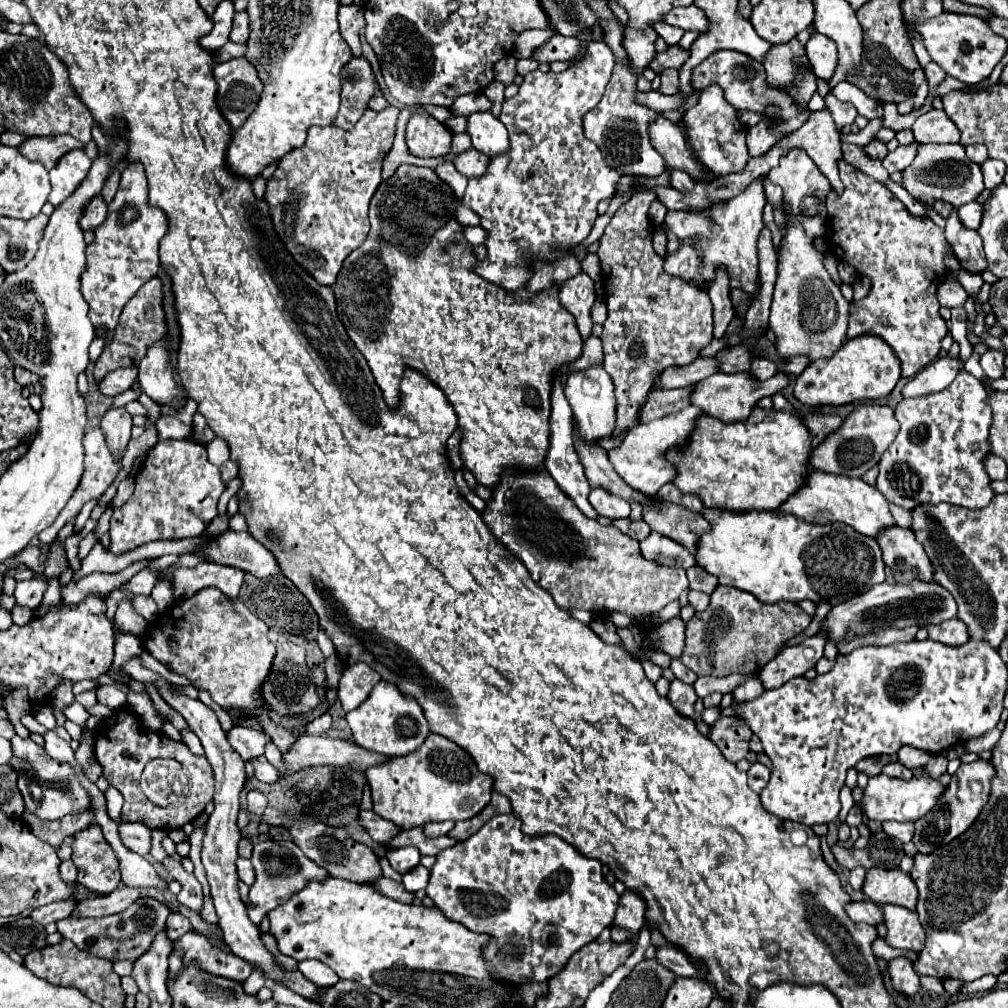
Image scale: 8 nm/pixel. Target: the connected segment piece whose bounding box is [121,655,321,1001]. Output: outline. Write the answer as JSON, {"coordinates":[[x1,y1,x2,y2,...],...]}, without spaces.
{"coordinates":[[139,655,131,657,127,663,121,665,121,669,135,681,143,683,143,685,155,685,159,695,163,697,163,701,175,709,189,725,189,729,199,737,205,753,207,753,207,759,213,767,213,775,215,775,215,793,213,793,213,803,215,803,215,809,213,813,209,815,209,821,207,821,207,827,205,827,205,837,203,837,203,849,201,849,201,863,205,867,205,873,207,873,207,881,211,885,211,897,213,897,213,903,215,903,215,911,217,911,217,917,219,917,219,927,223,929,223,941,227,943,227,947,231,949,233,955,241,957,243,961,259,967,265,975,269,975,269,979,273,979,275,983,295,991,297,995,309,999,309,1001,317,1001,319,997,319,991,321,987,317,987,315,983,311,983,309,979,303,977,301,971,297,969,285,969,269,951,267,947,263,945,261,937,259,937,259,929,249,921,249,917,245,917,245,903,239,899,239,893,237,893,237,869,235,869,235,859,239,857,237,855,237,843,241,839,241,831,237,827,237,811,239,811,239,795,241,795,241,789,245,787,245,781,247,781,247,773,245,773,245,761,239,757,239,753,229,745,213,709,209,709,207,705,203,705,199,699,191,699,187,695,183,695,181,691,173,689,173,685,163,679,159,673,147,669,141,665,141,659]]}

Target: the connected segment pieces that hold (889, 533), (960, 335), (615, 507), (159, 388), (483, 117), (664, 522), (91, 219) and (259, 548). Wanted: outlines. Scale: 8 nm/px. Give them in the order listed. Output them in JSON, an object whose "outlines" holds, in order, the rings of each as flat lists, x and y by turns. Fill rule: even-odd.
{"outlines":[[[895,525,893,529,885,529,877,543,883,551,885,565,895,577,895,583,911,583,915,579,933,583,935,569,913,531]],[[953,307,951,309,951,335,953,335,953,341,959,345,959,357,963,359,963,361,967,361,969,359,969,355,973,353,973,345,969,343,969,339,967,339,967,329,965,329,965,317,967,317,967,313,965,313,965,309,963,307]],[[595,487,589,493,589,503,593,505,593,509,601,515,601,517,609,517,609,519,621,519,621,517,629,517,629,503,623,501,621,497,609,493,607,489]],[[165,335,157,343,153,343,141,363,139,369,139,385,141,389,157,403,161,405,175,405,183,393,177,389,177,383,173,379,173,367,169,363,169,337]],[[475,111,467,115,467,129,473,149,493,157,495,153,505,153,509,147,509,133,505,125,493,117,491,111]],[[649,497,649,499,653,501,655,509,643,507,643,521,653,531,663,533,665,537,685,545,695,555,695,543,699,533,709,531,709,523,701,517,701,513,693,513,683,505,675,505,659,497]],[[95,197,91,201,91,205,85,207,83,211,83,217,81,217,81,229,83,231,94,230,105,221,107,217,107,205,101,197]],[[225,531,217,535,217,539,207,547,199,547,195,555,205,555,209,563,243,569,259,579,267,579,279,573,279,563,273,553,255,541,249,533]]]}

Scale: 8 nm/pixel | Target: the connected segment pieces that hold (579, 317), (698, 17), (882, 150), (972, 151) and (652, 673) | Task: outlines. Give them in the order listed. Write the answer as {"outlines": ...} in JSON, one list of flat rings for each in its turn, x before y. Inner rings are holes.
{"outlines":[[[579,273,575,277,571,277,559,291,559,299,563,303,565,309,569,309,569,313,575,317,575,325,581,333,583,339,587,339,591,335,591,307,595,301,595,289,593,289,593,281,585,275]],[[689,5,689,7,675,7,671,9,665,17,663,17,665,23,669,25,677,25,685,31,697,31,697,33,703,33,707,29,707,17,705,13,701,13,701,9,697,9,695,5]],[[871,141,871,143,867,143,865,147,863,147,863,151,865,151,865,155,869,157,869,159,883,159,885,155,887,155,887,145,885,143,881,143,881,141]],[[967,145,965,151,967,151,967,157,971,161,975,161,977,165,983,165,987,161,987,149,985,149,985,145]],[[643,659,643,661,641,661,641,665,643,665,643,669,645,669,647,679,649,679,649,681,653,681,653,683,655,683,655,681,661,677,661,673,663,673,663,669,661,669,659,665,651,663,649,659]]]}

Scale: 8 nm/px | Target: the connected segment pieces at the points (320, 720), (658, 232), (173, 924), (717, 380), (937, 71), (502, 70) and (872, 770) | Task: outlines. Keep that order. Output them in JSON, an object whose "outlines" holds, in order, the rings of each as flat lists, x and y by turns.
{"outlines":[[[323,713,321,717,317,717,311,725,309,725,309,733,311,735,323,735,327,733,331,727,331,715,329,713]],[[655,229,655,233,653,233,653,249,655,249,655,253,663,257,667,253,665,245,667,245,667,237,665,237,663,229]],[[171,913,169,919,167,919,167,927,165,927,165,929,167,929,167,933,169,933,169,939,177,941,177,939,181,939,185,933,191,931,191,923,189,923,189,919,183,917,181,913]],[[715,373,713,377,707,377,705,381,697,383,697,389,693,391,693,401,691,403,701,407,707,415,717,417,717,419,721,419,725,423,729,423,729,421,745,421,759,399,773,397,775,393,785,389,787,385,789,385,789,377,785,373,777,373,769,381,757,381,751,373,733,373,733,375]],[[927,63,925,67,923,67,923,71,925,71,925,75,927,75,927,81,929,81,929,91,935,91,937,89,937,85,943,81,943,77,945,77,945,71,937,65,937,63]],[[515,57,501,59,501,61,495,65,495,79,501,81,501,83,505,83,505,85,509,85,509,83,515,79,515,75,517,75,515,65,517,65,517,59,515,59]],[[889,755,889,757,867,757,865,761,859,761,859,763,855,765,855,769,857,769,859,773,865,773,865,775,869,775,869,777,875,777,875,775,881,773,883,765,887,765,887,763,891,763,891,761,895,761,895,755]]]}

